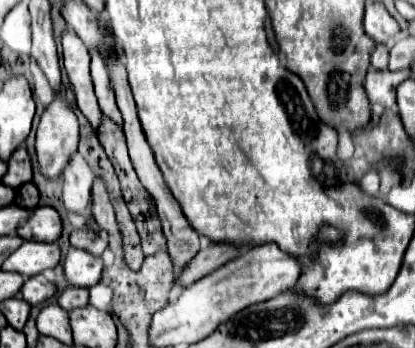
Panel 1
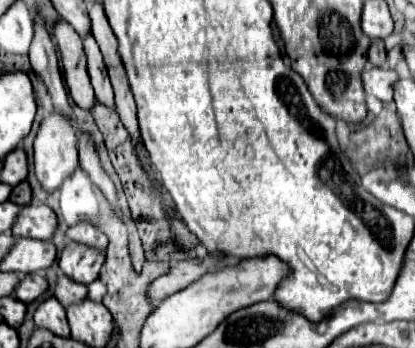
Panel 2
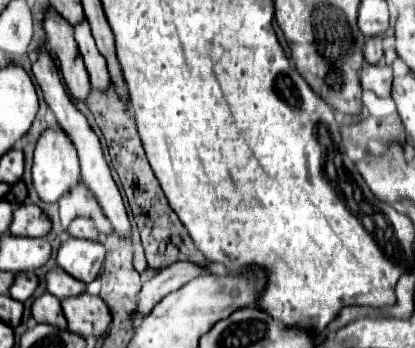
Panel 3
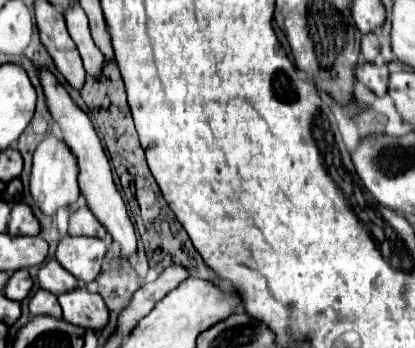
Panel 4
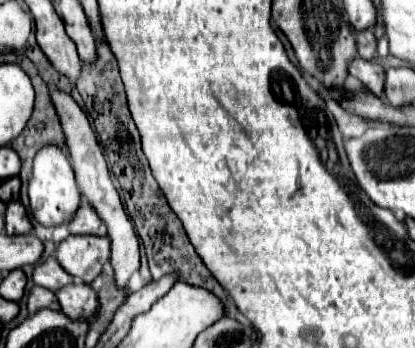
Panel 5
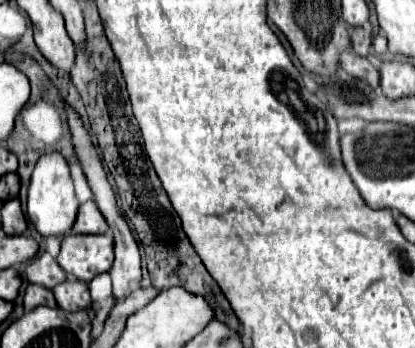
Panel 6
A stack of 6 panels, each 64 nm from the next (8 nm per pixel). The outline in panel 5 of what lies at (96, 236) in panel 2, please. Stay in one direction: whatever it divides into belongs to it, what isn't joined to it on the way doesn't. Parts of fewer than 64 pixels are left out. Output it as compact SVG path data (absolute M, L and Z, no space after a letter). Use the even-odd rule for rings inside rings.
M82 202L72 218L72 224L68 224L68 230L70 230L70 234L98 234L102 230L102 224L104 222L96 214L92 204Z

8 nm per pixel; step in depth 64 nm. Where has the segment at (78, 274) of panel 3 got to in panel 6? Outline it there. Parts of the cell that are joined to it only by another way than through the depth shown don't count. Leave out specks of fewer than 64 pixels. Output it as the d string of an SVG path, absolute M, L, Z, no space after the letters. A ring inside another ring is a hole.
M68 234L62 240L58 264L66 274L90 282L94 276L108 272L114 260L114 240L110 234L76 236Z

